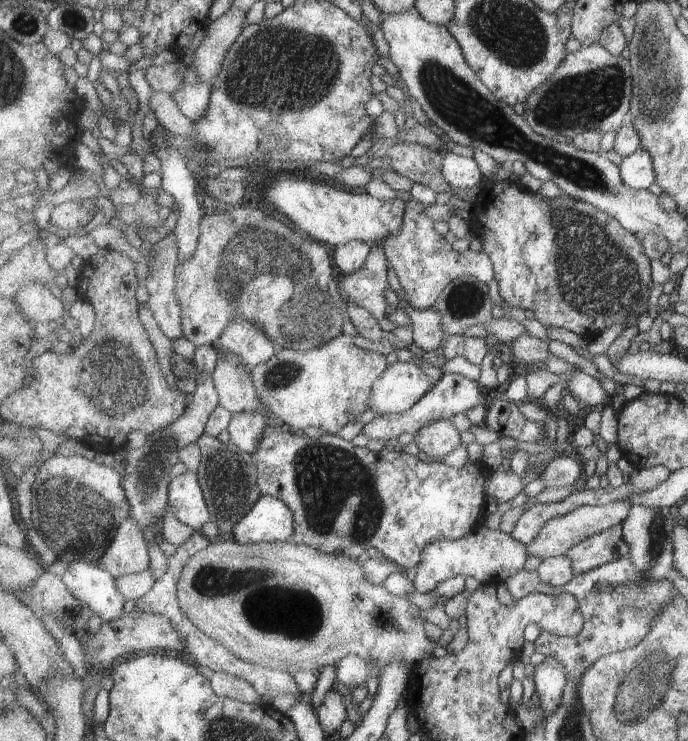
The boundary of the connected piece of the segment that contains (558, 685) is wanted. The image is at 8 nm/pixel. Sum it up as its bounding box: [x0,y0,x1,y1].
[535,657,566,720]

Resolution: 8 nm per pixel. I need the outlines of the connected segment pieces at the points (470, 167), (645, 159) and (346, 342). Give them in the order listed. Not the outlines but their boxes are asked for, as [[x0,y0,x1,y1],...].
[[442,152,484,189],[619,148,657,189],[251,334,387,435]]

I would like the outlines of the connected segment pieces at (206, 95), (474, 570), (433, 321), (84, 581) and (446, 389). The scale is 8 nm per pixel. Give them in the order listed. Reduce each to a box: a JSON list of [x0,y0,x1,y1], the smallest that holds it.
[[172,82,212,123],[414,523,530,592],[409,308,447,351],[63,560,127,622],[362,373,487,442]]

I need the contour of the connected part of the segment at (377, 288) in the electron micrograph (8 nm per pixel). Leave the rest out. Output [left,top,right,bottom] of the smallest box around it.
[338,243,390,320]

